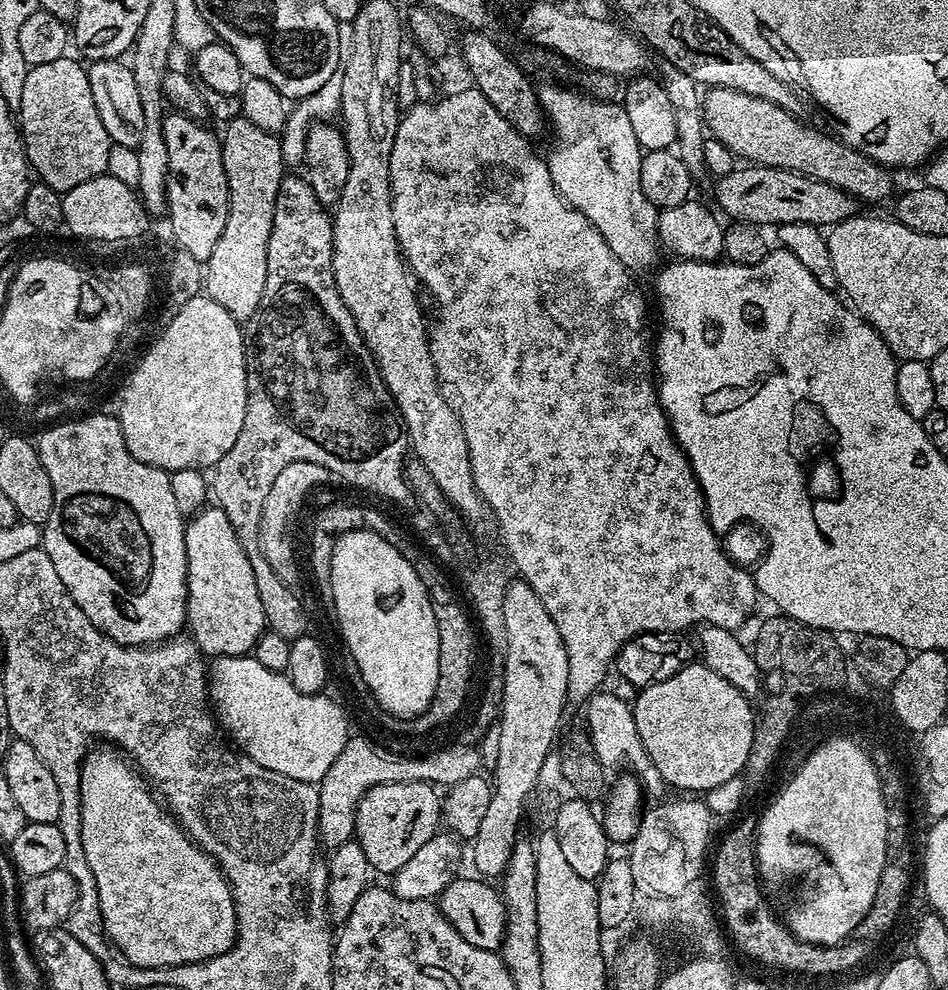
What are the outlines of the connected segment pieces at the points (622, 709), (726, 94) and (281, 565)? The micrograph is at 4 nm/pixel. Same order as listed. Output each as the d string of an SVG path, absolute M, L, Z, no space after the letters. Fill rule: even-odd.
M598 691L584 704L584 710L586 710L586 725L584 726L591 738L595 753L598 754L599 761L606 768L612 768L616 764L624 767L625 771L636 776L649 795L665 791L664 780L642 745L633 707L619 693L612 692Z
M708 88L705 93L702 96L702 120L707 131L708 128L712 131L709 132L711 139L722 142L722 146L726 146L741 161L748 164L764 164L767 168L785 168L791 172L800 172L809 176L811 180L821 180L830 186L841 188L860 202L869 200L870 203L876 204L879 200L887 201L893 195L893 173L889 169L854 150L835 135L823 136L818 129L803 124L799 115L786 111L782 106L774 106L774 102L766 102L766 98L742 94L738 90Z
M294 462L286 466L274 480L270 493L263 502L262 521L259 523L260 548L275 572L293 585L297 583L298 566L294 560L294 524L306 496L316 487L331 481L332 475L316 463Z

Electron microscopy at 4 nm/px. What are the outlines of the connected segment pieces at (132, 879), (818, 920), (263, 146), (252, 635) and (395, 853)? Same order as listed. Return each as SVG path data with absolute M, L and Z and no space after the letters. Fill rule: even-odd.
M116 748L109 749L93 751L81 769L80 837L82 838L82 848L86 854L86 862L94 874L94 882L98 890L98 906L104 922L104 931L111 947L115 951L117 948L120 951L117 953L123 959L139 968L176 968L180 964L197 964L203 960L214 958L218 954L226 954L236 945L236 903L232 897L232 887L228 885L228 879L224 877L223 870L180 827L176 817L171 815L167 807L158 799L157 793L150 787L149 781L142 775L141 769L133 766L123 751Z
M836 734L823 742L816 744L807 754L804 765L792 776L792 781L777 794L772 800L772 805L759 813L759 824L757 826L756 860L759 864L759 873L767 880L773 880L780 884L783 880L804 880L804 900L800 900L786 915L786 923L789 930L798 939L807 943L835 945L843 944L857 931L859 924L866 918L867 911L874 903L874 894L877 893L878 882L882 876L882 870L886 858L884 856L884 804L880 804L880 792L876 785L876 776L872 776L872 770L878 764L872 760L869 749L862 745L855 744L855 739L844 734Z
M243 114L223 125L220 149L226 170L228 213L226 227L206 261L203 291L218 306L230 310L241 322L251 320L266 290L266 250L270 250L270 230L274 226L274 206L286 175L282 146L277 133L256 126Z
M205 506L184 525L186 538L186 562L188 563L188 619L190 638L200 647L205 657L247 656L255 649L258 638L264 635L266 625L262 614L262 598L258 598L258 586L254 582L254 570L250 570L250 558L230 526L230 518L221 508Z
M398 782L397 784L379 784L362 797L356 811L356 831L354 839L362 846L362 854L370 862L373 873L388 872L394 874L430 842L430 838L437 835L442 824L442 796L433 785L422 782Z

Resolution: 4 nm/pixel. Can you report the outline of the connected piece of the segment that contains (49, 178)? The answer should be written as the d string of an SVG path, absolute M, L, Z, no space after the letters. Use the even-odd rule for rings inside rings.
M65 54L57 61L29 67L26 83L22 86L22 110L18 114L20 139L24 141L24 152L28 155L31 171L35 175L37 172L40 182L61 194L74 190L74 186L82 186L82 182L105 175L114 151L114 143L94 106L88 69L79 59L76 60Z

